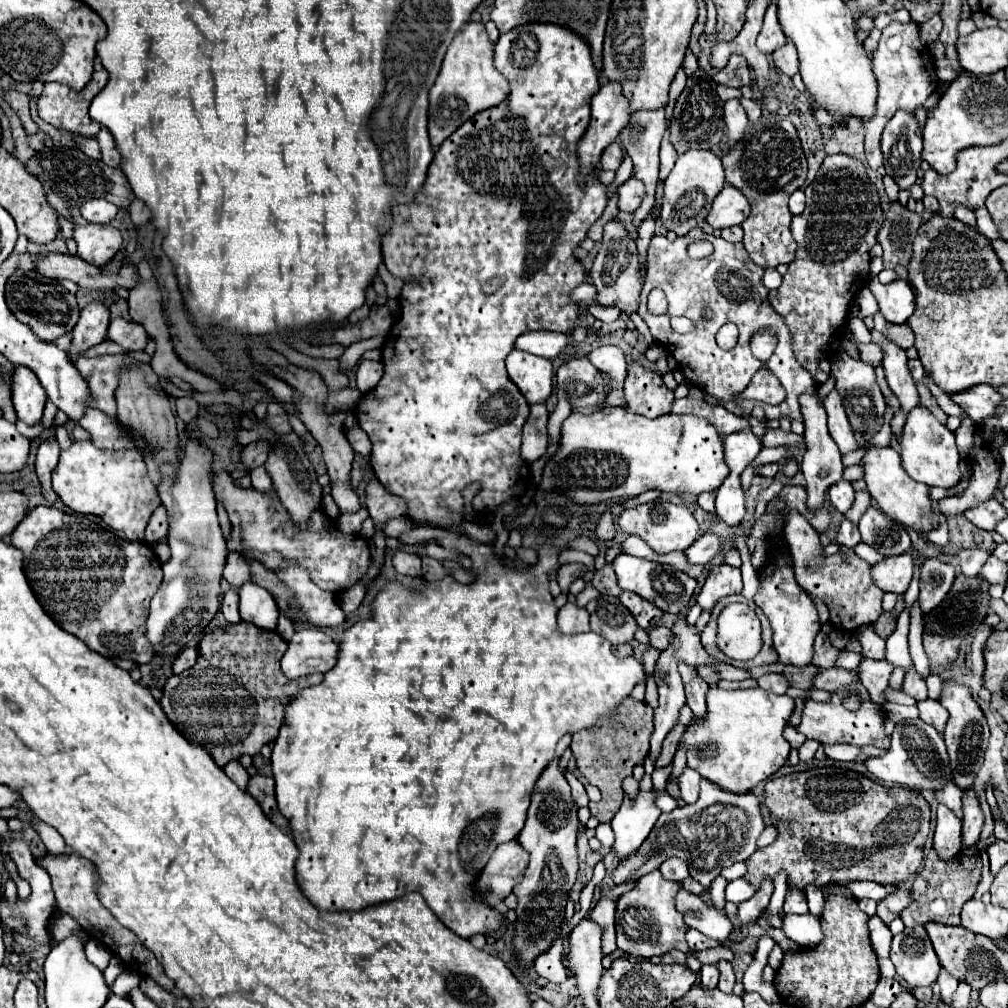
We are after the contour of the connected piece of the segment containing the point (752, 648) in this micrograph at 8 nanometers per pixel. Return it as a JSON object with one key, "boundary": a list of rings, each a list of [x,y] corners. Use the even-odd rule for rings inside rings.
{"boundary":[[[743,603],[727,605],[719,615],[717,647],[731,659],[753,659],[761,649],[761,623]]]}

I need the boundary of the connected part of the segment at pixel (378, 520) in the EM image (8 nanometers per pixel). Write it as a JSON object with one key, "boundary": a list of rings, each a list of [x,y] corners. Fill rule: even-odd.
{"boundary":[[[369,479],[367,481],[367,487],[365,487],[365,497],[367,497],[367,509],[369,509],[369,515],[373,517],[373,523],[375,523],[375,529],[381,531],[383,525],[389,521],[389,519],[395,519],[395,517],[405,517],[405,501],[397,495],[391,495],[389,491],[385,491],[379,481],[375,479]]]}

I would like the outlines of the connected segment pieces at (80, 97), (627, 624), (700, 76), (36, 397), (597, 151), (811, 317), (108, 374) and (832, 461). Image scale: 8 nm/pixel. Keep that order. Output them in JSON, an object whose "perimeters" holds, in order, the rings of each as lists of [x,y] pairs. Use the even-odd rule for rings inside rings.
{"perimeters":[[[[105,69],[99,73],[93,73],[93,79],[85,85],[83,91],[75,91],[63,83],[45,83],[43,93],[37,101],[39,117],[57,129],[63,129],[69,133],[81,133],[85,137],[95,137],[99,133],[101,125],[89,117],[89,105],[95,99],[95,95],[107,85],[107,79],[109,79],[109,73]]],[[[601,595],[587,603],[587,611],[591,615],[591,631],[611,641],[611,645],[631,643],[639,629],[629,609],[625,609],[617,597]]],[[[695,71],[687,77],[687,85],[675,103],[675,113],[671,121],[671,143],[679,155],[687,153],[689,149],[711,149],[723,137],[725,123],[723,123],[723,103],[717,95],[717,83],[707,77],[705,71]]],[[[15,365],[11,393],[13,393],[13,407],[17,417],[27,425],[39,423],[43,417],[47,393],[39,383],[37,375],[29,371],[25,365]]],[[[607,81],[605,85],[601,85],[599,93],[591,99],[591,121],[589,121],[589,129],[585,131],[585,137],[581,137],[581,141],[577,143],[577,157],[579,157],[579,165],[581,165],[581,185],[585,185],[587,177],[589,177],[589,169],[595,169],[599,163],[599,157],[603,153],[603,149],[607,145],[611,145],[613,141],[617,141],[619,131],[629,123],[629,99],[625,99],[621,95],[621,85],[619,83],[611,83]]],[[[843,153],[825,157],[813,183],[805,187],[805,195],[807,207],[801,215],[795,215],[791,223],[793,237],[799,245],[797,257],[789,263],[781,287],[777,291],[769,291],[769,303],[779,315],[783,315],[785,325],[789,325],[793,337],[793,353],[801,367],[813,375],[815,383],[825,383],[829,375],[819,369],[817,359],[821,351],[831,351],[837,343],[833,341],[837,339],[833,335],[845,327],[851,301],[855,299],[857,291],[861,291],[869,281],[869,249],[877,243],[877,231],[881,229],[881,197],[877,193],[877,187],[869,181],[863,161]]],[[[103,355],[93,359],[79,357],[75,361],[75,367],[89,385],[89,397],[93,397],[89,405],[105,411],[111,417],[115,417],[115,389],[119,383],[119,367],[125,365],[125,361],[125,355]]],[[[813,389],[813,393],[801,393],[801,415],[803,415],[803,425],[805,425],[805,453],[803,453],[803,461],[801,461],[801,471],[807,479],[807,505],[811,509],[817,509],[823,505],[825,501],[825,493],[831,485],[835,485],[837,481],[841,481],[843,477],[843,465],[841,465],[841,453],[837,449],[837,443],[833,441],[833,437],[829,437],[827,431],[827,413],[823,407],[823,401],[817,393],[817,389]]]]}

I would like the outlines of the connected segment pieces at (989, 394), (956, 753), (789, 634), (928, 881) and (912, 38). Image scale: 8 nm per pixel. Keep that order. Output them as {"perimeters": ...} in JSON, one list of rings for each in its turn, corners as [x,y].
{"perimeters":[[[[975,385],[973,389],[965,393],[953,393],[951,397],[951,401],[957,403],[975,425],[981,425],[983,419],[995,415],[1001,399],[1003,397],[991,385]]],[[[953,681],[943,683],[943,697],[939,703],[949,711],[949,721],[943,731],[947,751],[949,751],[949,765],[953,769],[953,783],[965,791],[973,787],[973,781],[983,765],[983,755],[987,749],[987,739],[989,739],[989,727],[985,721],[983,711],[979,709],[977,701],[971,697],[971,691],[965,685],[957,685]]],[[[783,533],[769,535],[767,543],[771,545],[771,551],[759,569],[759,583],[761,585],[759,585],[759,591],[753,597],[753,601],[767,615],[767,619],[771,623],[773,643],[775,643],[775,651],[779,653],[779,661],[785,665],[805,667],[811,663],[813,639],[821,629],[817,609],[815,609],[813,601],[807,597],[807,593],[795,581]]],[[[931,849],[925,857],[925,865],[921,873],[917,875],[913,883],[913,901],[907,909],[903,909],[901,919],[905,927],[925,925],[929,921],[945,923],[945,925],[959,925],[959,913],[965,901],[969,901],[977,889],[977,883],[981,879],[981,859],[979,855],[965,855],[959,853],[951,861],[943,861],[937,857],[937,853]]],[[[893,21],[889,27],[883,29],[881,41],[877,51],[873,53],[873,73],[879,83],[879,99],[877,99],[877,113],[873,119],[865,121],[865,152],[869,167],[878,169],[883,166],[884,157],[880,149],[881,133],[887,121],[893,117],[897,109],[905,109],[913,113],[915,107],[923,105],[923,101],[937,89],[939,79],[935,69],[931,69],[931,57],[925,51],[925,45],[919,39],[919,25],[915,21],[899,23]]]]}

